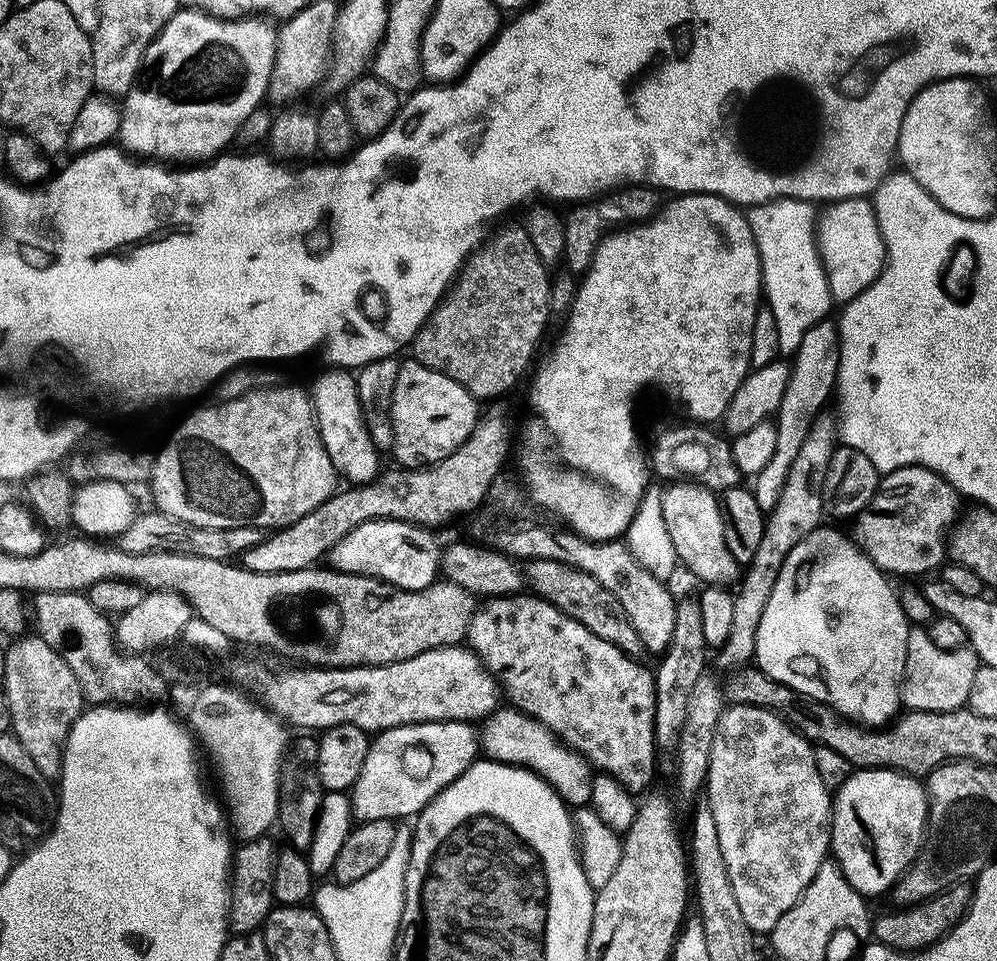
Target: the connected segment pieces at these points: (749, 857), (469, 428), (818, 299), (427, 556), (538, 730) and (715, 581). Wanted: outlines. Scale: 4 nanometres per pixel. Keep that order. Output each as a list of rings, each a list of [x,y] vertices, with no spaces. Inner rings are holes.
[[[753,704],[729,707],[716,728],[712,761],[708,767],[706,799],[718,824],[719,841],[729,867],[739,909],[752,933],[770,934],[778,922],[814,882],[832,847],[832,806],[834,796],[818,774],[816,748],[785,717]]]
[[[401,363],[398,386],[392,399],[392,421],[396,435],[395,463],[413,470],[442,463],[474,434],[481,417],[481,405],[458,382],[421,364]]]
[[[783,199],[770,204],[757,204],[747,213],[764,271],[763,295],[778,326],[778,346],[780,356],[784,358],[795,357],[802,346],[802,338],[806,338],[814,326],[833,315],[830,282],[817,244],[816,208],[815,203],[806,200]]]
[[[374,520],[342,538],[332,549],[330,560],[350,576],[369,576],[402,590],[424,592],[442,576],[442,545],[432,536],[435,535],[429,529],[404,521]]]
[[[502,706],[482,724],[482,752],[498,764],[526,768],[548,783],[563,798],[569,809],[589,807],[594,794],[594,769],[588,759],[580,756],[559,740],[542,722],[530,718],[511,706]]]
[[[676,482],[671,485],[672,489],[663,493],[664,521],[670,530],[670,536],[676,547],[676,559],[681,565],[684,564],[708,586],[732,586],[732,583],[739,581],[742,576],[742,566],[734,558],[734,554],[728,545],[730,529],[724,518],[724,509],[717,493],[704,489],[701,485],[691,482]]]

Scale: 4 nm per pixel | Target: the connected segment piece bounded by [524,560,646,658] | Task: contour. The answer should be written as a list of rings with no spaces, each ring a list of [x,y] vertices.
[[[532,560],[525,567],[525,577],[531,591],[562,610],[568,617],[574,618],[580,625],[586,626],[592,634],[598,638],[618,646],[619,649],[633,658],[640,658],[645,655],[644,643],[634,630],[629,615],[622,607],[622,602],[602,582],[593,575],[579,571],[569,564],[554,562],[553,560]]]

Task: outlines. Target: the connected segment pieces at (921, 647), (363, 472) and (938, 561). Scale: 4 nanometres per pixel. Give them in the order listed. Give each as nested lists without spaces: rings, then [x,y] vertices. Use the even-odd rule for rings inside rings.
[[[924,630],[909,634],[907,676],[903,683],[903,701],[913,712],[959,712],[971,701],[974,680],[981,668],[979,656],[971,650],[940,650]]]
[[[328,370],[325,376],[320,376],[316,380],[316,385],[310,388],[310,399],[312,408],[316,412],[316,424],[320,428],[320,437],[322,438],[326,450],[330,454],[330,458],[336,466],[336,471],[341,477],[344,476],[352,486],[361,486],[371,484],[377,477],[381,475],[380,468],[381,449],[376,447],[374,438],[370,438],[370,430],[366,426],[366,418],[362,410],[362,402],[358,394],[358,386],[356,385],[356,376],[348,370]]]
[[[903,468],[885,475],[880,481],[876,500],[855,521],[856,545],[889,577],[924,576],[927,572],[936,571],[939,573],[950,556],[950,533],[962,516],[960,503],[962,497],[949,480],[928,468]]]

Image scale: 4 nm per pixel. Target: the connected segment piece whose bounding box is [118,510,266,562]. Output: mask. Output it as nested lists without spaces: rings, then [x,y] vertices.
[[[151,510],[145,514],[137,515],[136,521],[119,537],[118,544],[121,549],[135,556],[150,554],[151,552],[177,552],[183,556],[197,556],[225,562],[235,561],[266,539],[263,528],[227,528],[226,530],[210,530],[190,526],[181,520],[170,518],[159,510]]]

